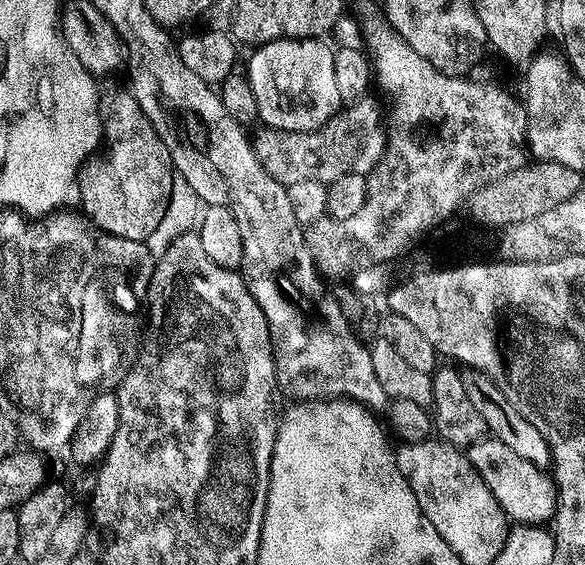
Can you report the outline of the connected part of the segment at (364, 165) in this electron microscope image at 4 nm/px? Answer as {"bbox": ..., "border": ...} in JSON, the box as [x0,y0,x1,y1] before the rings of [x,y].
{"bbox":[252,98,386,186],"border":[[[367,98],[357,104],[339,111],[317,132],[285,132],[269,126],[259,127],[259,132],[252,136],[254,154],[260,166],[276,182],[289,186],[292,182],[320,182],[328,185],[336,182],[336,178],[344,178],[344,174],[360,174],[369,176],[371,170],[382,160],[382,152],[386,149],[386,132],[383,117],[378,117],[378,108]]]}

